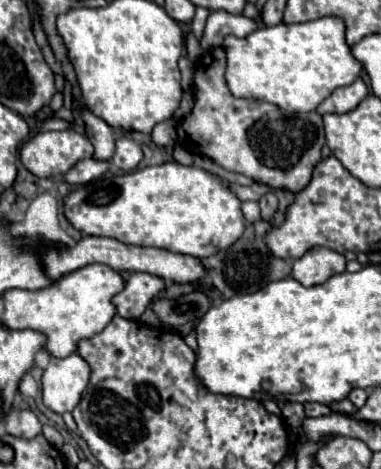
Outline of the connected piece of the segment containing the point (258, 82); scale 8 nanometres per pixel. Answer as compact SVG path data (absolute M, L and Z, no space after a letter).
M336 16L304 24L278 24L258 28L246 38L226 36L226 82L236 98L256 98L276 104L286 112L312 112L336 88L362 76L362 64L352 56L344 36L344 20Z

